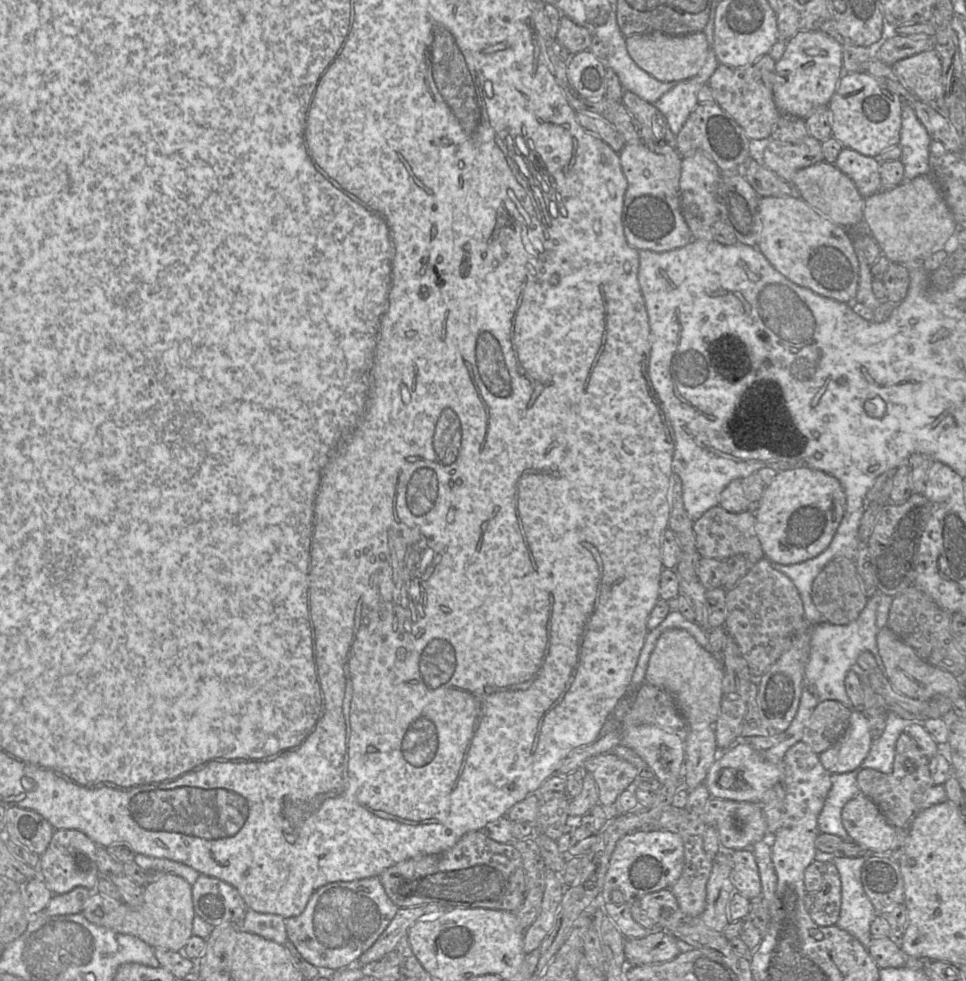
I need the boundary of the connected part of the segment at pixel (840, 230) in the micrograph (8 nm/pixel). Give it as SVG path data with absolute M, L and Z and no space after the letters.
M764 197L759 200L762 230L756 248L794 284L841 302L854 303L859 263L848 230L821 216L800 197Z

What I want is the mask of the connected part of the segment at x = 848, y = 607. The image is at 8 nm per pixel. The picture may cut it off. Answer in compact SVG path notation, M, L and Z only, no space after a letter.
M845 557L833 558L819 572L812 583L811 598L824 620L833 625L846 625L856 620L868 599L863 593L854 562Z

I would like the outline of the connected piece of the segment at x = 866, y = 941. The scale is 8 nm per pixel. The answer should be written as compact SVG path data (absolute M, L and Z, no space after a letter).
M818 851L815 860L830 861L836 866L841 879L841 909L837 926L867 948L873 938L870 925L878 913L861 882L865 857L839 857Z

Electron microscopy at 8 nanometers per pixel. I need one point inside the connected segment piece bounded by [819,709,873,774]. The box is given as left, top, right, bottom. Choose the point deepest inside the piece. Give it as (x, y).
(846, 755)

